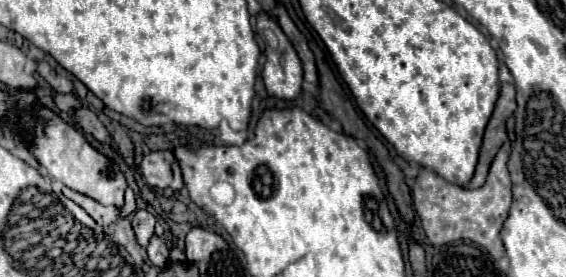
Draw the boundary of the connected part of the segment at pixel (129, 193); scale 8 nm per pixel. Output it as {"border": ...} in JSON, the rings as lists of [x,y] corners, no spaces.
{"border":[[[128,187],[126,189],[126,203],[124,203],[124,207],[122,207],[122,211],[120,211],[120,219],[126,219],[126,217],[130,217],[132,213],[136,211],[136,201],[134,201],[134,191]]]}

